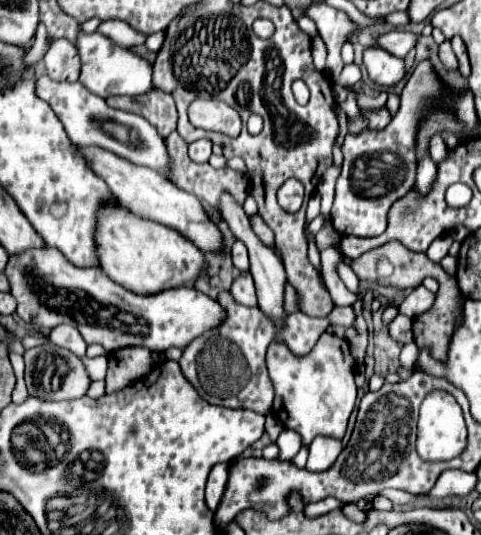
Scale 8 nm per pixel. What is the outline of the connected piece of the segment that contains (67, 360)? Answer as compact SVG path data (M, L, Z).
M55 344L31 348L23 354L23 358L25 358L25 384L27 384L29 396L41 398L41 400L73 400L73 398L85 396L91 384L81 360L69 350L57 348Z

